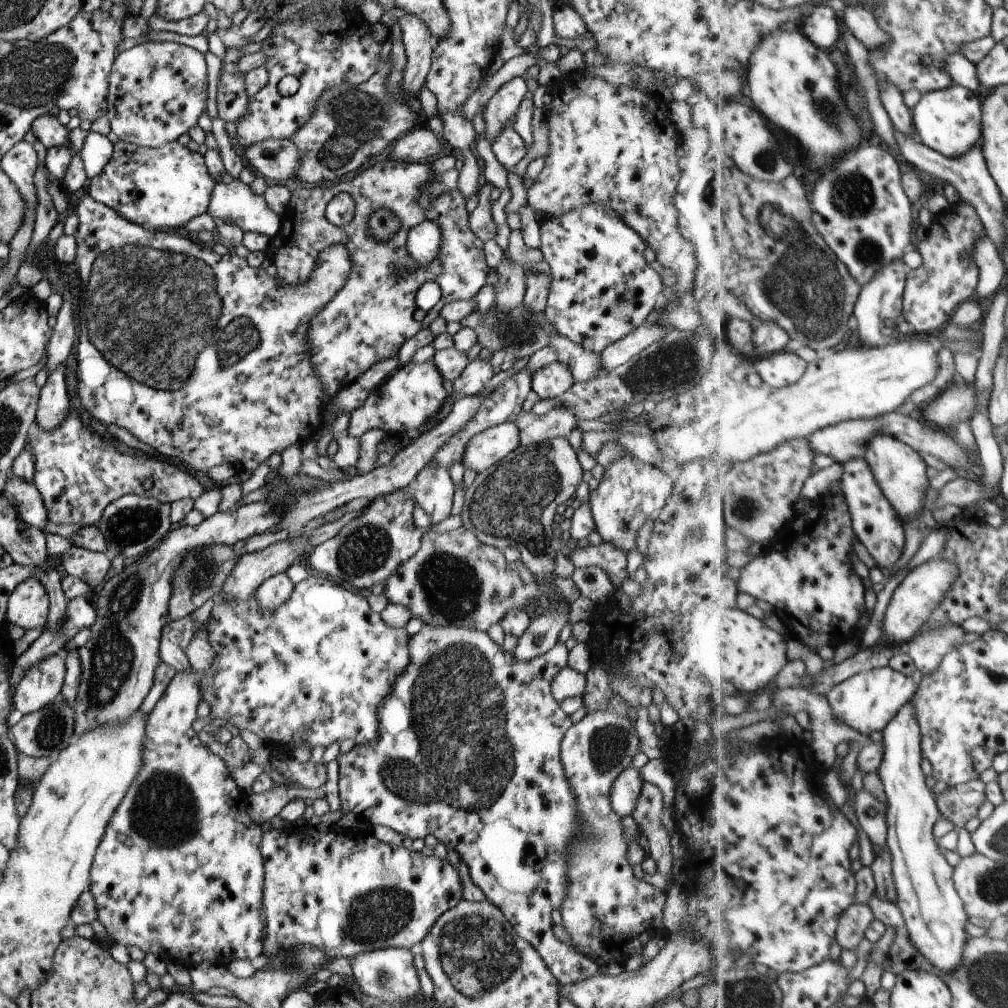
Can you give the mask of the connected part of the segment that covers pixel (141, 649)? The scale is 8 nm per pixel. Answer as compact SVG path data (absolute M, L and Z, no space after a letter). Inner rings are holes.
M261 501L243 505L233 512L216 512L197 526L183 524L173 526L155 549L144 552L141 558L137 558L130 566L123 568L119 574L111 576L103 586L100 586L101 590L96 592L95 622L90 626L89 639L85 644L75 648L80 662L80 675L77 696L71 706L74 712L73 737L81 736L92 728L99 728L103 723L125 724L131 718L131 714L137 712L139 704L151 688L154 671L161 663L158 648L162 626L169 621L167 604L171 596L171 574L183 560L183 556L195 552L201 546L211 544L231 546L237 540L245 540L250 536L274 530L281 520L281 514L283 514L281 506L275 508Z

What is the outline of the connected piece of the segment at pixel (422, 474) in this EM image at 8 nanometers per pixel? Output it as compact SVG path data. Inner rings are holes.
M429 461L423 468L414 476L410 485L411 496L416 506L421 508L429 516L429 522L431 525L441 522L444 518L447 518L449 510L451 510L451 499L453 498L453 484L449 479L449 472L447 468L441 468L441 466L433 466Z

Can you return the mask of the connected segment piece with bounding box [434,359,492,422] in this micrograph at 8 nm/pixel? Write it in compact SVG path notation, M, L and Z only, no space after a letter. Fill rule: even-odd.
M477 359L469 361L458 378L452 380L451 388L453 391L447 394L443 411L438 418L435 418L434 422L437 422L449 410L449 405L452 405L456 400L465 398L465 396L475 396L475 394L481 392L485 382L492 376L491 370L489 362Z

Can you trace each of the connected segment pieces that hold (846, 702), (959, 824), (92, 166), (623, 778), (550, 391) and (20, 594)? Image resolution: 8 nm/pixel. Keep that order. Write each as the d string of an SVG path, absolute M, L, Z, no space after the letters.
M886 666L859 673L844 680L831 690L826 697L831 703L831 708L834 708L837 722L843 722L843 726L849 726L849 728L869 736L873 732L885 730L899 714L899 711L906 704L911 703L917 691L918 685L915 684L913 678Z
M972 780L967 784L949 787L945 792L937 794L936 800L943 816L947 817L955 825L955 829L960 829L969 822L970 818L977 817L979 808L987 801L986 784L983 780Z
M89 131L83 139L81 150L78 152L86 178L91 180L107 164L112 152L112 143L105 135Z
M629 765L611 784L611 792L609 792L611 810L621 818L633 812L635 802L639 798L639 789L643 780L638 772Z
M555 361L538 369L529 377L529 389L541 400L552 399L567 392L574 382L567 364Z
M34 576L26 578L13 588L7 598L5 624L23 630L43 628L48 615L48 596L43 584Z

